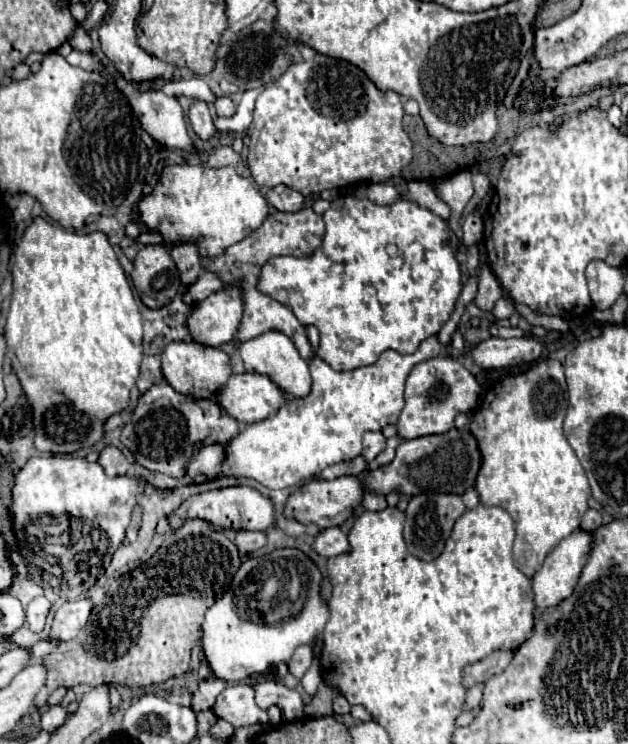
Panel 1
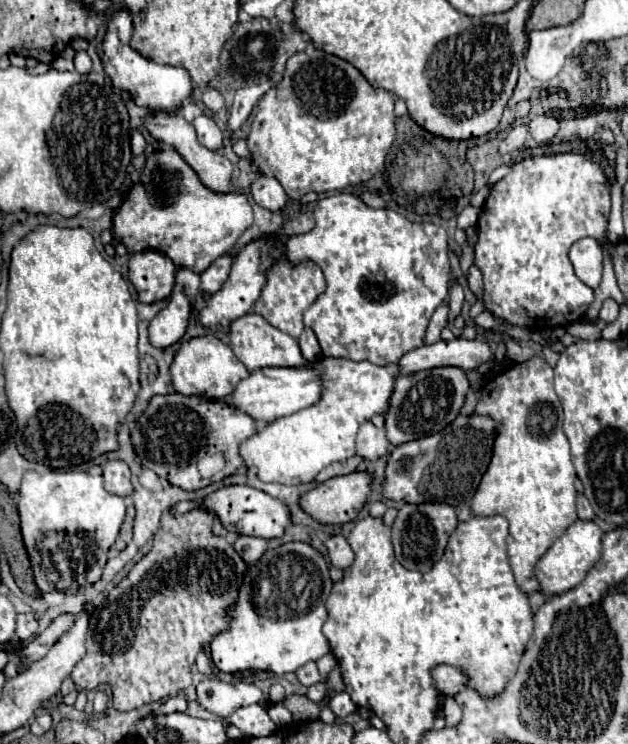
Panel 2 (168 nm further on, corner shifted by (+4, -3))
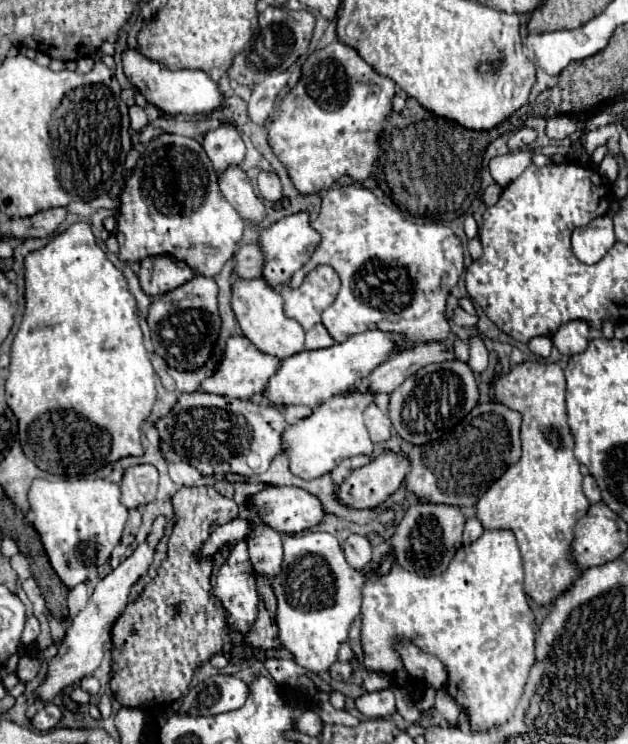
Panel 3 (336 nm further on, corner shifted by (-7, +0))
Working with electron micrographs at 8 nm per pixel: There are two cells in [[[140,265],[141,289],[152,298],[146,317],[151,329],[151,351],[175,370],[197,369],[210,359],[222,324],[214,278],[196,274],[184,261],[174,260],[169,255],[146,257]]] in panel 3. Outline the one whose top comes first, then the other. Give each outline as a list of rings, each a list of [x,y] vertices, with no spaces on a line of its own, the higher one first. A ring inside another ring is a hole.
[[[154,255],[140,261],[138,272],[141,289],[151,298],[174,291],[187,283],[196,274],[184,261],[174,260],[169,255]]]
[[[195,274],[174,291],[152,298],[146,317],[151,329],[151,351],[160,355],[175,370],[195,370],[206,363],[217,343],[222,324],[217,295],[218,286],[214,278]]]

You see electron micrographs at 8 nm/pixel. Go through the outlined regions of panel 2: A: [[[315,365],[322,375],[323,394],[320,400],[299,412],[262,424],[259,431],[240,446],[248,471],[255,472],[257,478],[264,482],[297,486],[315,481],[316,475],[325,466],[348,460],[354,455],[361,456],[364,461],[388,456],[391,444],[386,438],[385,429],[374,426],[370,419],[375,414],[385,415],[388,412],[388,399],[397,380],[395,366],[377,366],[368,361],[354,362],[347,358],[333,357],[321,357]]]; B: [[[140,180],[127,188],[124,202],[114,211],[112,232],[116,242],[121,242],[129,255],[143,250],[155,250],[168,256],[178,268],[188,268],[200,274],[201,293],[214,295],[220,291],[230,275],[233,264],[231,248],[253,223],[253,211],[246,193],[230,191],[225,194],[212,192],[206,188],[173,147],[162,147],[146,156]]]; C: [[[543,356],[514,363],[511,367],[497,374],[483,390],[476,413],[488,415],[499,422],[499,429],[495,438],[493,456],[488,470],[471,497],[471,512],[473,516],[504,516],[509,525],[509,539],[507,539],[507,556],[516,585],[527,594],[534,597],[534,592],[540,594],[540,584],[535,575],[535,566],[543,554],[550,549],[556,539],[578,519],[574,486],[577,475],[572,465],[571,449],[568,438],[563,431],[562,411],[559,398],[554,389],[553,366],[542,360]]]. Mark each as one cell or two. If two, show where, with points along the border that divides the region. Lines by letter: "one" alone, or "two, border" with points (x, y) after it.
A: two, border (369, 421), (363, 421), (358, 426), (354, 442), (356, 454)
B: two, border (229, 252), (220, 255), (200, 274)
C: one

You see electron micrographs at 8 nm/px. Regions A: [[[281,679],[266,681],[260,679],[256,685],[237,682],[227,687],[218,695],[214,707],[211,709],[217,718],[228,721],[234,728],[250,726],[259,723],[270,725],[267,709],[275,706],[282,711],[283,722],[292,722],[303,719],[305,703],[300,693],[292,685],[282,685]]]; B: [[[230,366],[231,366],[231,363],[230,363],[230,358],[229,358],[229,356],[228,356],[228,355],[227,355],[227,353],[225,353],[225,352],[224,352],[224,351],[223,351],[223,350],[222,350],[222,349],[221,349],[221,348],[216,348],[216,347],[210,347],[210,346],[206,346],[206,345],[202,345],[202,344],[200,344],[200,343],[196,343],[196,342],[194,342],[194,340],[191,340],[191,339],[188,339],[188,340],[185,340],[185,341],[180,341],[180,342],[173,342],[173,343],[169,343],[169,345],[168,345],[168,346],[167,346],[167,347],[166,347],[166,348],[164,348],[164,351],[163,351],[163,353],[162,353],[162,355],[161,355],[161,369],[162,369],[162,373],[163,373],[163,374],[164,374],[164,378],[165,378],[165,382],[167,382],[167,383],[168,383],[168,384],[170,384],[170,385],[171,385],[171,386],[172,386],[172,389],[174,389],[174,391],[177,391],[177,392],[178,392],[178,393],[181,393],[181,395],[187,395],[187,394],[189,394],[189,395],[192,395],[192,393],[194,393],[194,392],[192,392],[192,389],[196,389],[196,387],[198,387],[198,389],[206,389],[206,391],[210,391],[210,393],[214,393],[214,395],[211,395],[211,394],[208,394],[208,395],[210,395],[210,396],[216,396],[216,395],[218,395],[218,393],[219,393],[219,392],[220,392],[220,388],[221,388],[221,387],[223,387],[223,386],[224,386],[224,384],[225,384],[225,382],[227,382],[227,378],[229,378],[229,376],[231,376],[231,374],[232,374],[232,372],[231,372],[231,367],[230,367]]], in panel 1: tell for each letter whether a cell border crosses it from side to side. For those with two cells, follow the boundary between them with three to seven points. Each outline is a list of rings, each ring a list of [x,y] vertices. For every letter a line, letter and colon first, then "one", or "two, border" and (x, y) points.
A: two, border (255, 685), (254, 701), (266, 710)
B: one

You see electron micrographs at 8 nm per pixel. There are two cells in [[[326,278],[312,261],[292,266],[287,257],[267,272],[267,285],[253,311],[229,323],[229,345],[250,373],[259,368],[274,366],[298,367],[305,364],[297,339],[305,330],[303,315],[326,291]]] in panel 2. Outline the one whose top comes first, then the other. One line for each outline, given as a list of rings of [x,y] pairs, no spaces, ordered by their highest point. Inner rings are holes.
[[[284,257],[283,261],[279,261],[267,272],[267,285],[264,285],[259,301],[253,306],[253,312],[264,315],[264,319],[272,323],[272,326],[298,339],[305,330],[303,315],[326,291],[326,285],[326,278],[316,263],[305,261],[300,265],[292,266],[287,257]]]
[[[253,311],[243,314],[240,318],[233,319],[229,323],[228,332],[229,345],[231,345],[240,362],[248,367],[250,373],[253,370],[259,370],[259,368],[274,366],[298,367],[305,364],[297,339],[272,326],[272,323],[264,319],[264,315]]]

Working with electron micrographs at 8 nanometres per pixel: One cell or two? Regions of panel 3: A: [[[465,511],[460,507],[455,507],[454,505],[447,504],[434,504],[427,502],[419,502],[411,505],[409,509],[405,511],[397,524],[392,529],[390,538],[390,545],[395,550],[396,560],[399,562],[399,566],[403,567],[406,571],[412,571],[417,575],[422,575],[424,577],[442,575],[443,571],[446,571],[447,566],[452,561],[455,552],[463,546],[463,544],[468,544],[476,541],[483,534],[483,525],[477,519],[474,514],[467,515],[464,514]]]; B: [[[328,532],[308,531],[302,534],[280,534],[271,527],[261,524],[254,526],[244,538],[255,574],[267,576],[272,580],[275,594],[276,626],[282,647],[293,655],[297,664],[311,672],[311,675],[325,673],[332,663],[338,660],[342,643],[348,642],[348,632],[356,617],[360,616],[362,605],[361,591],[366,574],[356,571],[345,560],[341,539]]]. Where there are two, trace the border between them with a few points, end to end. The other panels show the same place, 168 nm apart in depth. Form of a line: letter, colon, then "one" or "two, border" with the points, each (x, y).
A: two, border (468, 516), (465, 519), (461, 536), (461, 540), (464, 543)
B: two, border (282, 534), (281, 546), (283, 552), (281, 566), (279, 572), (271, 579)

